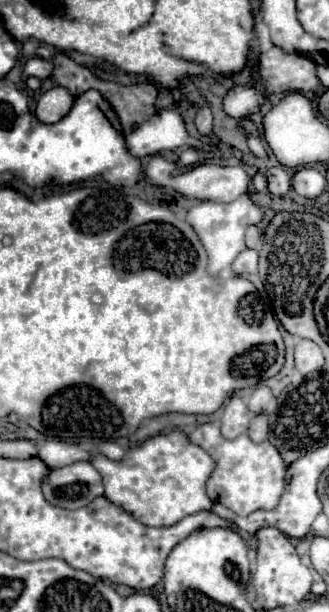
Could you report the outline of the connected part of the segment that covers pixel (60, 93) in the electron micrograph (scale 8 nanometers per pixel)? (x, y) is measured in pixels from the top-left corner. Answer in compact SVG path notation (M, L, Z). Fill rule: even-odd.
M62 86L50 88L40 96L36 104L36 118L44 124L56 124L70 112L72 104L74 104L74 96L66 88Z

